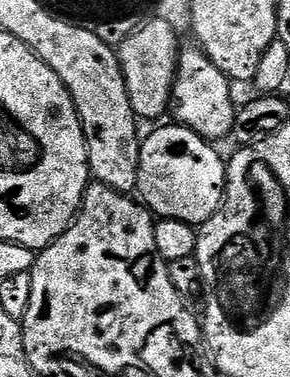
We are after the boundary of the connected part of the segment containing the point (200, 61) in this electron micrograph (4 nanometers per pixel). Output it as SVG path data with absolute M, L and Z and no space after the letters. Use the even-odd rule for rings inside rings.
M196 46L182 47L177 58L177 75L174 78L171 115L176 123L190 128L195 134L210 142L218 142L233 131L235 103L229 93L231 81L228 76L207 58Z

